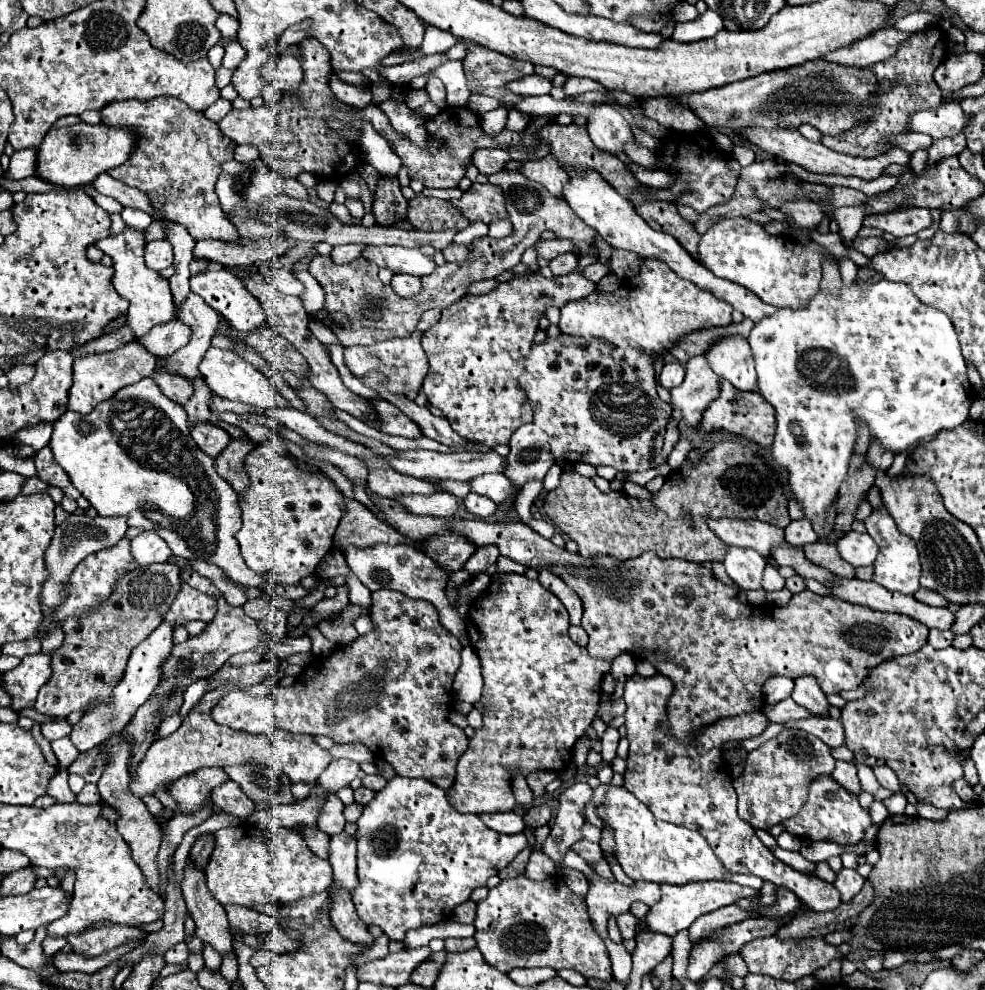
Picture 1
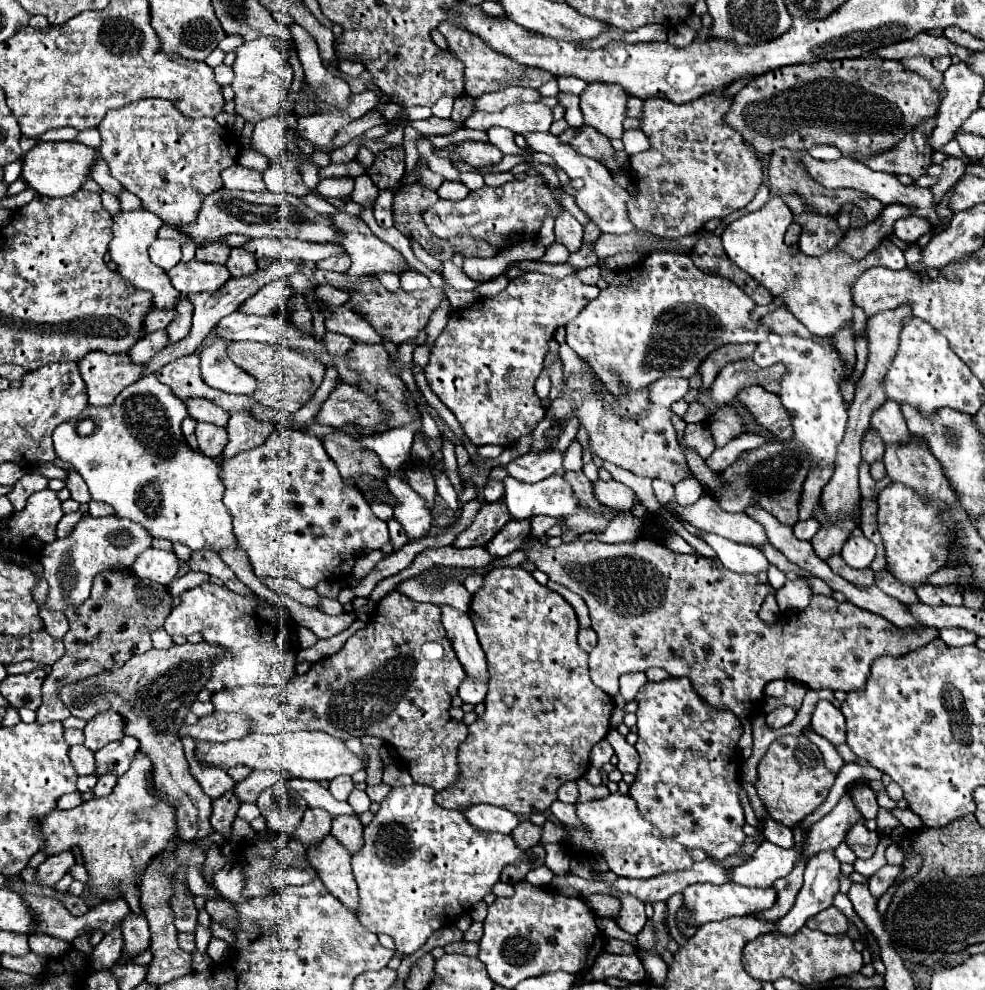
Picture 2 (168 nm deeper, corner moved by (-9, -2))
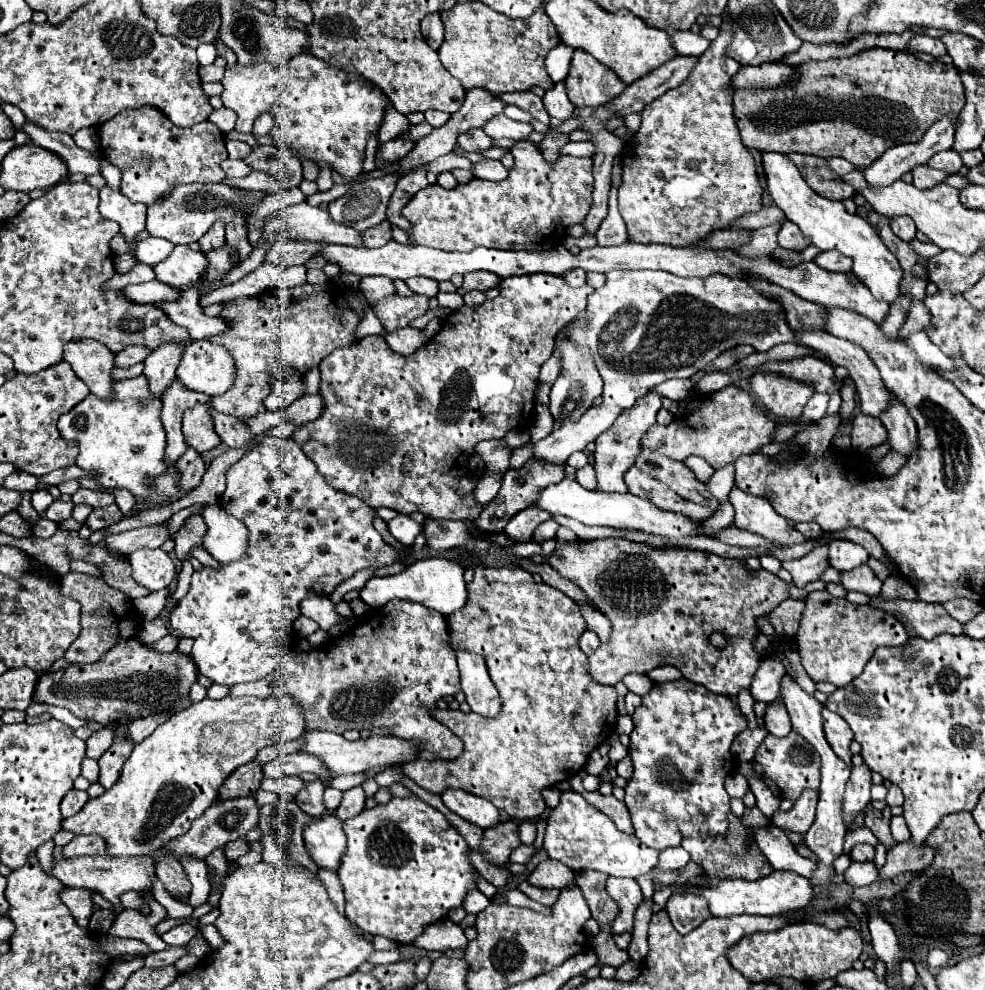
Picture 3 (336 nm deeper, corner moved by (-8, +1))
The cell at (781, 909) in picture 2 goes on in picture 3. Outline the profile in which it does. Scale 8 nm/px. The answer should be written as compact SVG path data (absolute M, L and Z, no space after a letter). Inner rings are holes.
M807 789L801 793L801 797L795 801L791 811L777 811L771 821L775 827L783 829L783 831L795 831L805 835L807 829L813 825L815 821L815 807L817 807L817 799L819 799L819 791L815 789Z

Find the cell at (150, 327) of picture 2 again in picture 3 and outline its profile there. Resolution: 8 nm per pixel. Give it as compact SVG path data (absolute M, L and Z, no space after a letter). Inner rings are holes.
M261 263L255 271L251 271L247 277L243 277L237 283L219 287L217 291L209 293L203 297L199 303L201 307L219 303L219 301L231 301L237 297L251 297L259 295L267 289L275 287L295 287L295 285L305 285L305 267L303 265L273 265L273 263Z

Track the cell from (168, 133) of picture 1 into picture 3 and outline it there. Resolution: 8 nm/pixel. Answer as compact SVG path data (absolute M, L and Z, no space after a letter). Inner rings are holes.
M143 107L143 109L129 109L125 113L115 115L111 121L103 123L99 129L99 137L101 137L101 155L121 169L123 173L121 191L135 203L151 205L181 183L219 183L225 179L225 173L219 167L219 163L227 159L225 135L211 121L203 121L183 129L173 125L159 109Z

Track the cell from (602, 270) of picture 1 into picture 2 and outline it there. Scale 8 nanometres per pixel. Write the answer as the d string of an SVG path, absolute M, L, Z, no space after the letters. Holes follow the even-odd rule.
M590 266L590 268L584 268L584 270L576 272L576 276L580 276L580 280L584 280L584 284L596 284L600 280L600 268Z

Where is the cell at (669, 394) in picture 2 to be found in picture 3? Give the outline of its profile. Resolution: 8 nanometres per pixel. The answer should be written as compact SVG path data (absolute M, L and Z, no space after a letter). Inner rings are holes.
M647 393L645 397L641 397L639 401L635 401L635 405L631 409L627 409L627 413L619 415L619 421L615 421L615 425L611 425L611 429L607 429L605 433L601 433L595 441L597 449L593 453L595 463L595 475L597 475L597 491L615 491L615 493L627 493L627 485L623 481L625 471L635 463L635 457L639 455L639 439L641 435L655 425L655 415L661 407L661 395L659 393Z

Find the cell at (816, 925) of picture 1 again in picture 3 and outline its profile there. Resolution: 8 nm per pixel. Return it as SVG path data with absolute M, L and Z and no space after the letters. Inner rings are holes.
M911 839L905 843L897 843L889 853L887 853L887 863L879 871L879 879L895 877L899 873L911 871L911 873L921 873L931 865L935 857L935 849L929 847L927 843L923 845L911 845Z

